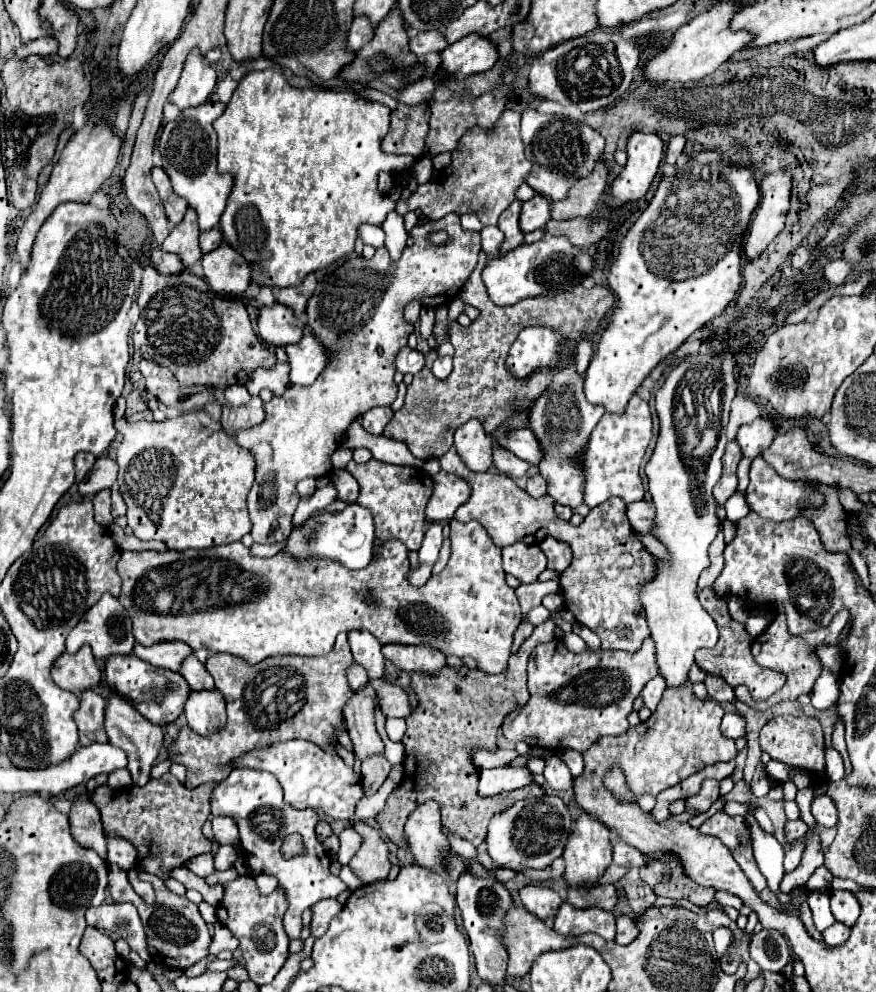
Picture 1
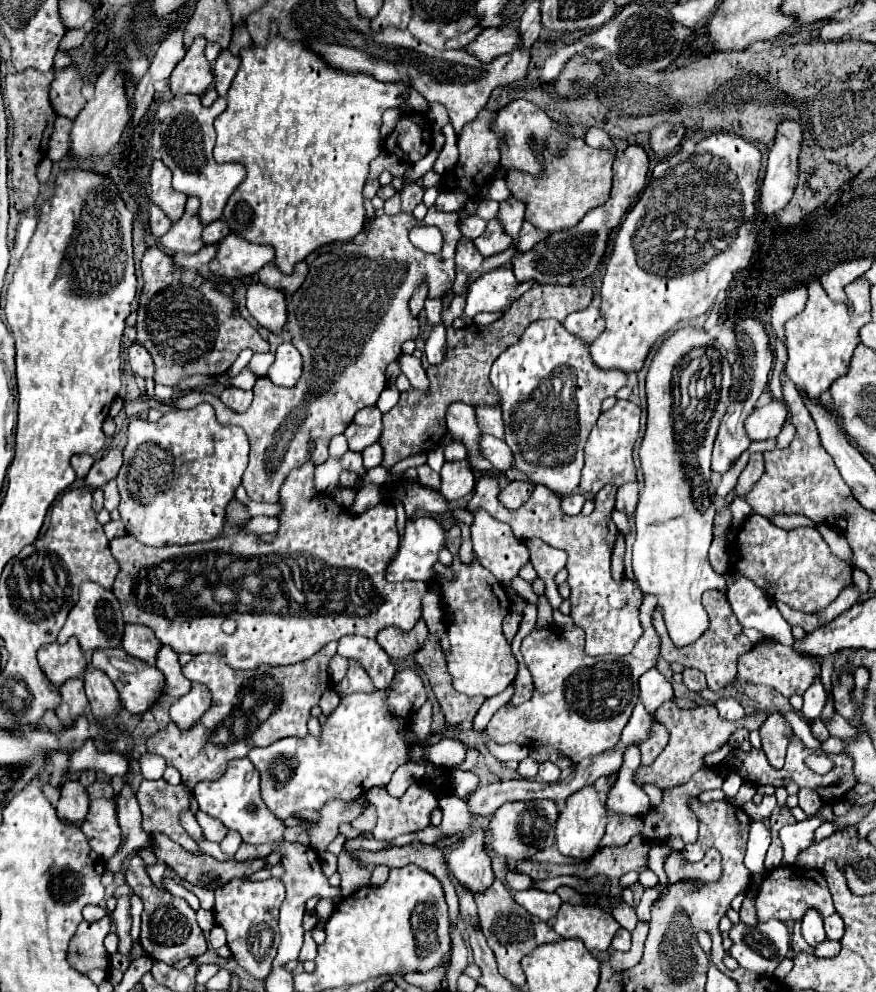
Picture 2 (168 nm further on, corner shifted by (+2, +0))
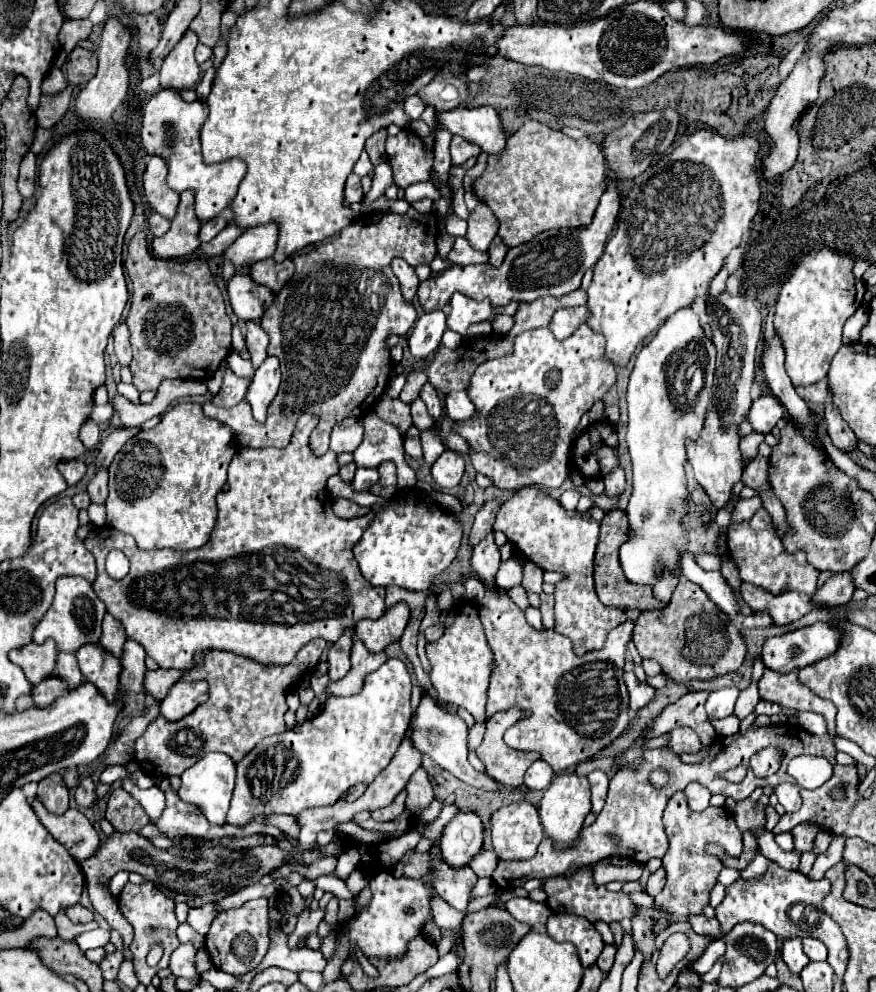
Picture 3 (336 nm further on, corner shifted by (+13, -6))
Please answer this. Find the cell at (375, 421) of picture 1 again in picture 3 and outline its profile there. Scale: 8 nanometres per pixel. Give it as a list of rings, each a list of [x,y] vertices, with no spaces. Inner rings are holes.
[[[346,418],[332,430],[330,450],[336,454],[342,452],[354,452],[364,436],[364,424],[358,418]]]

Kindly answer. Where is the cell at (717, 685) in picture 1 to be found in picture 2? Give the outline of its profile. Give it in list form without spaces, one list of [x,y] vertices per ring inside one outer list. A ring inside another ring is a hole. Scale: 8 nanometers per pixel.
[[[685,668],[683,672],[683,684],[689,688],[689,690],[703,690],[703,688],[707,688],[707,682],[705,682],[705,676],[703,676],[703,672],[699,672],[699,670],[695,670],[695,668]]]

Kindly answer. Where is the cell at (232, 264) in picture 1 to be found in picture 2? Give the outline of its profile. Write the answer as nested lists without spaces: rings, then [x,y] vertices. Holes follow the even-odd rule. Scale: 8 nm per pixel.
[[[229,234],[219,242],[217,256],[211,260],[209,268],[215,276],[237,280],[259,272],[265,264],[273,262],[275,250],[269,246],[259,246],[239,238],[239,234]]]

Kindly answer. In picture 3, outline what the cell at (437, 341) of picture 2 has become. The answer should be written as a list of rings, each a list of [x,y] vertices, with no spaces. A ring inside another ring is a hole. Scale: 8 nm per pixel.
[[[442,310],[422,314],[408,338],[408,346],[412,356],[424,360],[428,354],[432,354],[440,346],[440,338],[446,330],[446,314]]]

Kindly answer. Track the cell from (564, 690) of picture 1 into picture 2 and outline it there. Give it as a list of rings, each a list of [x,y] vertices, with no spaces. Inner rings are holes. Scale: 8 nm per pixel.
[[[643,596],[643,604],[639,606],[639,620],[643,626],[643,636],[635,642],[635,648],[627,656],[587,656],[583,650],[585,634],[579,628],[573,630],[561,630],[557,626],[549,628],[533,628],[531,634],[527,634],[521,642],[521,654],[527,670],[531,672],[535,690],[529,702],[523,702],[519,706],[505,704],[499,708],[491,722],[487,724],[487,734],[497,744],[521,744],[527,748],[551,744],[559,748],[563,754],[567,754],[575,764],[583,758],[597,756],[609,748],[613,748],[619,742],[621,730],[631,718],[631,712],[635,704],[639,702],[639,676],[647,672],[649,668],[655,668],[657,656],[659,656],[659,636],[651,626],[651,612],[655,608],[655,596]]]

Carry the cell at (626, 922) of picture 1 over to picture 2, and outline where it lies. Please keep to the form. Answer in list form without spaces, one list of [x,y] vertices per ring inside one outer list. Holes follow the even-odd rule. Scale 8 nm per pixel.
[[[619,928],[611,946],[619,952],[627,952],[631,948],[631,932],[627,932],[625,928]]]

